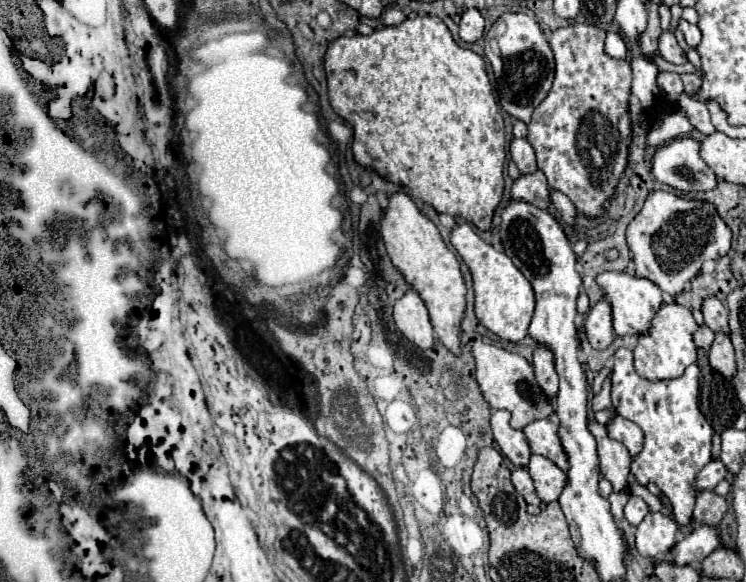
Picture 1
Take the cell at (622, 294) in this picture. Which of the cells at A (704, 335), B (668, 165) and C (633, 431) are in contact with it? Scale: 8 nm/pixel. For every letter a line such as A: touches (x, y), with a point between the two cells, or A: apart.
A: apart
B: apart
C: apart

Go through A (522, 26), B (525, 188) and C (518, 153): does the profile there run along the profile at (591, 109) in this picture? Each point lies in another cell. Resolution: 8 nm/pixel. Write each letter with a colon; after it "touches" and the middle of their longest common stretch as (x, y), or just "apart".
A: touches (553, 77)
B: touches (545, 177)
C: touches (533, 151)

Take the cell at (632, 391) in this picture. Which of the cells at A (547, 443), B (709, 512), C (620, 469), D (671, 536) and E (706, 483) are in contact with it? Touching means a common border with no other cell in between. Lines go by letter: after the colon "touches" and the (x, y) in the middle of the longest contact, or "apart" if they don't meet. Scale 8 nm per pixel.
A: apart
B: touches (694, 506)
C: touches (630, 464)
D: touches (675, 520)
E: touches (697, 474)

